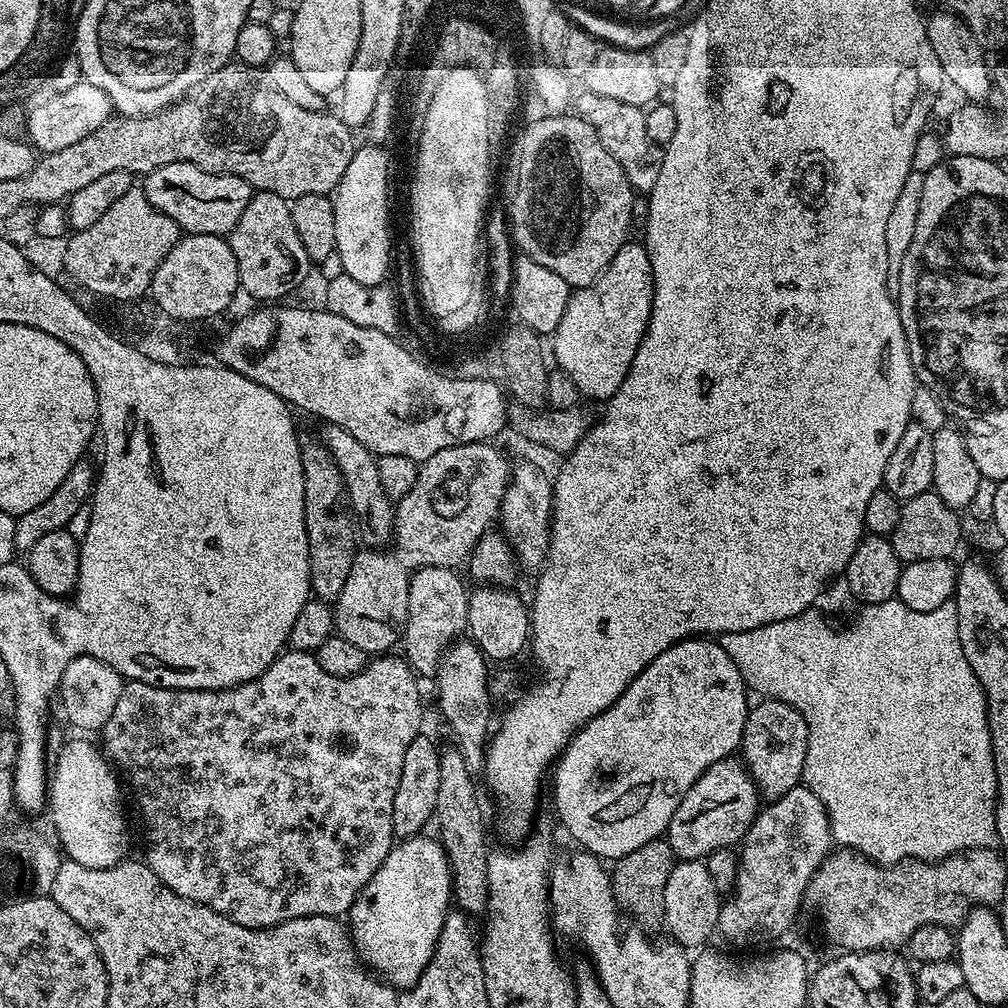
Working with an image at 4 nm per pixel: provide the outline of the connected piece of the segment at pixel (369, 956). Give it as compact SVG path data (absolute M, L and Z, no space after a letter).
M428 834L401 839L390 850L390 854L386 854L382 866L378 866L374 878L366 882L346 914L352 941L356 943L356 953L385 984L391 984L397 990L414 987L432 961L452 903L452 871L443 844L439 839L432 837L431 840Z

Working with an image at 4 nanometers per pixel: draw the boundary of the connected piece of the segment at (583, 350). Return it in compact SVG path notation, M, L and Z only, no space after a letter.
M626 242L618 250L618 254L614 254L614 258L610 262L610 266L606 266L606 270L596 280L595 284L586 286L585 288L575 289L569 295L568 305L566 306L566 314L562 314L562 322L558 322L555 332L551 333L550 340L552 340L552 350L550 352L553 356L556 355L555 367L559 371L565 372L574 382L574 386L578 386L581 397L592 400L601 400L607 402L612 399L613 394L622 386L622 382L626 378L626 374L630 370L630 366L634 362L634 354L638 354L638 346L640 339L646 334L646 326L650 322L650 314L652 313L652 299L654 298L654 282L652 281L652 267L650 266L650 258L648 252L640 242Z

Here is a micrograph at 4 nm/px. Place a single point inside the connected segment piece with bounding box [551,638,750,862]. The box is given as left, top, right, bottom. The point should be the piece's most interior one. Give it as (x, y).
(618, 782)

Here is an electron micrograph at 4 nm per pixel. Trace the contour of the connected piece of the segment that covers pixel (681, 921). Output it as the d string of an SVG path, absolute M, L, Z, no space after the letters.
M683 860L675 863L666 880L663 895L663 919L671 934L669 936L681 947L703 947L702 945L712 934L715 935L720 922L720 906L722 896L716 890L705 861Z

